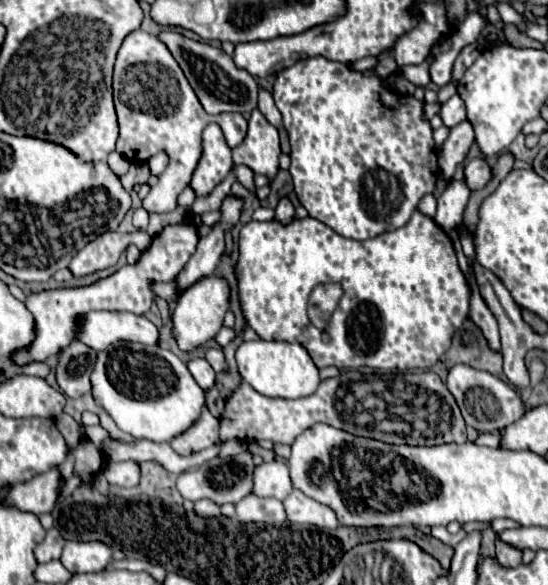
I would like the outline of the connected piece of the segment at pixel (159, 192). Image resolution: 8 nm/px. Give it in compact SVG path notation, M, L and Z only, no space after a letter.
M143 30L131 32L121 44L113 74L113 96L119 118L119 138L115 150L133 164L147 162L159 152L169 156L167 170L159 176L159 182L143 200L143 208L147 212L171 212L177 208L177 196L191 182L203 154L201 132L207 124L217 122L221 126L229 148L239 146L247 134L247 120L241 114L207 116L169 48L157 36Z

